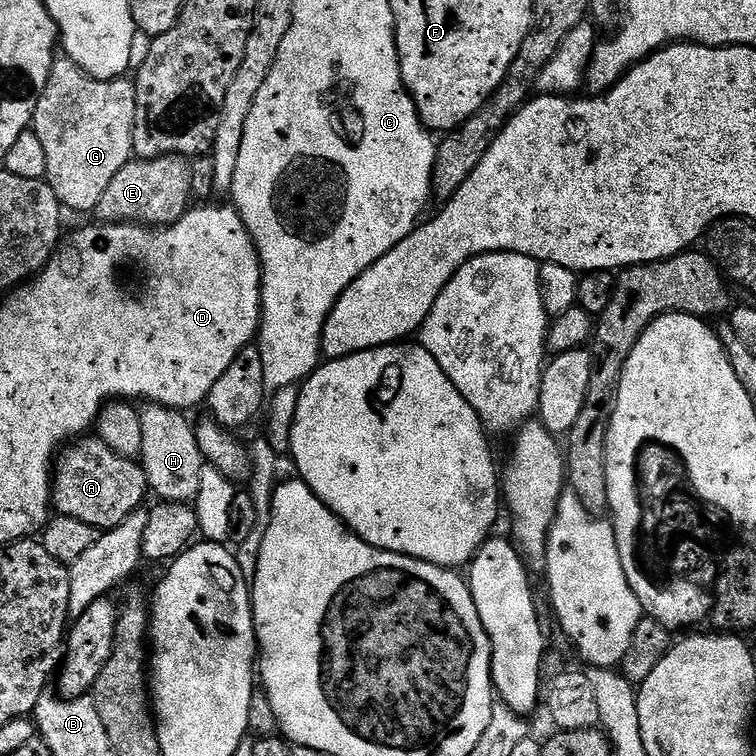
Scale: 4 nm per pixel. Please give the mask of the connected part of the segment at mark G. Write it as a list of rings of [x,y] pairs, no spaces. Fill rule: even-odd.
[[[58,58],[52,63],[50,78],[46,78],[46,90],[38,98],[36,113],[32,116],[31,127],[38,134],[38,139],[46,150],[46,183],[54,190],[61,205],[70,210],[78,210],[85,214],[95,213],[98,201],[102,199],[102,194],[110,186],[110,181],[118,175],[118,170],[126,166],[134,159],[134,114],[136,113],[136,86],[131,79],[117,78],[114,80],[99,80],[90,74],[86,74],[80,69],[73,60],[67,58]]]

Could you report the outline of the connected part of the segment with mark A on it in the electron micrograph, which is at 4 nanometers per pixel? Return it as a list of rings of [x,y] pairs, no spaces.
[[[95,434],[73,439],[57,455],[52,473],[52,503],[55,515],[78,518],[86,526],[107,530],[118,526],[130,514],[141,511],[144,495],[149,495],[144,465],[114,454]]]

